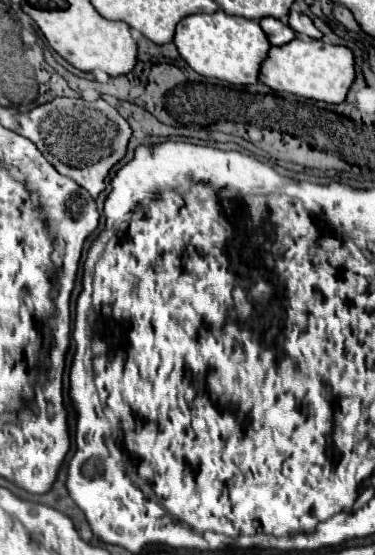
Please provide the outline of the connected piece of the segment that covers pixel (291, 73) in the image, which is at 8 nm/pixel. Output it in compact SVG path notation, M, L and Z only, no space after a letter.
M294 38L290 44L270 48L266 62L262 62L258 80L276 92L290 92L302 98L340 104L344 102L344 90L348 92L354 82L354 56L346 46L324 44L322 40L312 38Z

